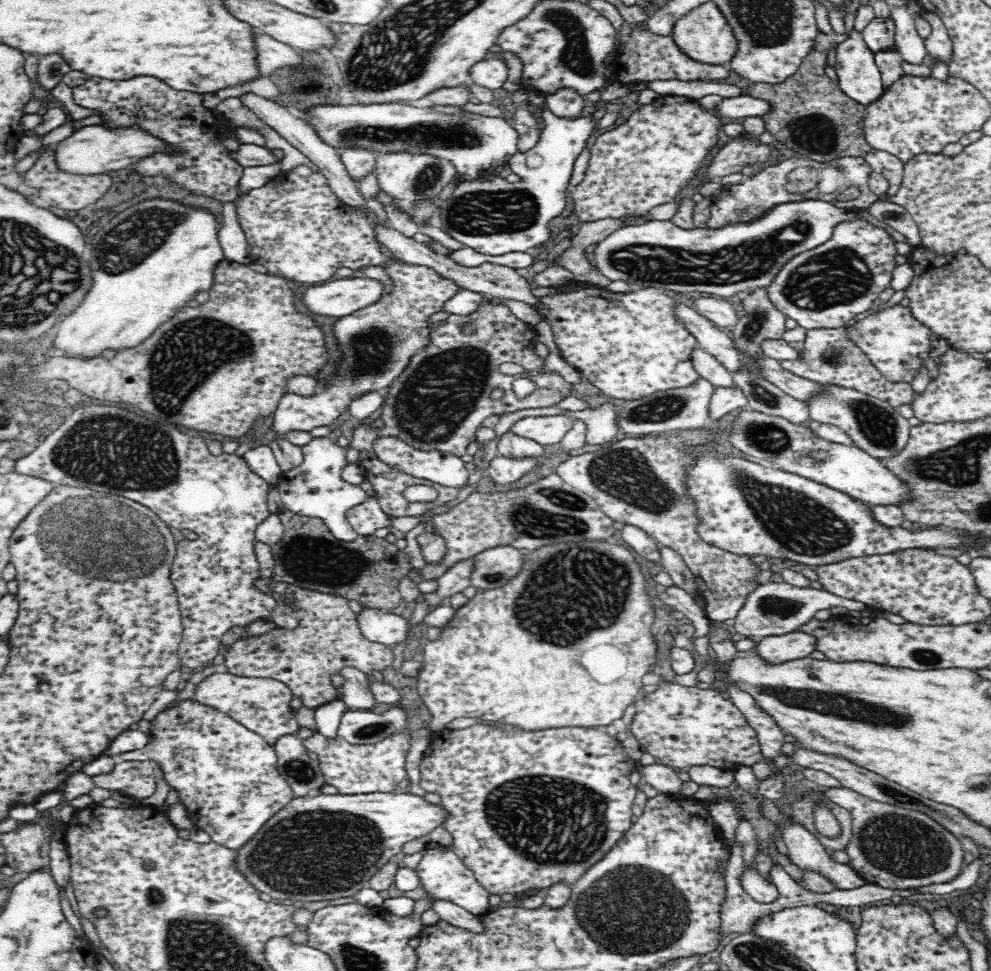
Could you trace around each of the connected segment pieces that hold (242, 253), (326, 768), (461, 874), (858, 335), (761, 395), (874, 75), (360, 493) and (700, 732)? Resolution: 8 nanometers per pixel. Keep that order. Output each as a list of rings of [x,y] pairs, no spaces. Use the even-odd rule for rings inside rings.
[[[230,203],[223,204],[221,213],[222,222],[216,237],[218,237],[218,243],[220,243],[224,258],[248,265],[253,260],[248,251],[249,246],[246,242],[246,235],[244,235],[242,227],[236,219],[236,207]]]
[[[409,731],[390,736],[376,744],[350,744],[340,737],[332,740],[316,732],[304,739],[303,743],[308,751],[318,754],[325,784],[336,786],[340,794],[392,793],[398,791],[398,784],[407,778],[405,762],[410,748]]]
[[[450,848],[448,852],[428,850],[415,870],[420,877],[424,890],[434,896],[435,900],[452,902],[479,917],[487,911],[493,910],[488,904],[489,893],[478,882],[474,873],[465,868],[460,858],[454,852],[451,852]]]
[[[894,305],[853,323],[849,328],[849,337],[890,381],[911,383],[921,362],[918,353],[927,352],[930,332],[928,327],[912,317],[908,307]]]
[[[734,373],[733,380],[740,387],[748,399],[747,407],[752,411],[786,418],[794,424],[802,424],[809,419],[809,408],[806,401],[799,401],[778,387],[763,380],[757,374]]]
[[[861,33],[852,34],[835,48],[835,71],[839,87],[850,100],[870,104],[884,92],[875,52],[870,50]]]
[[[314,437],[310,442],[301,446],[303,452],[303,460],[300,466],[282,472],[274,487],[280,495],[283,510],[292,511],[294,514],[316,517],[322,519],[324,524],[330,529],[330,533],[334,534],[338,540],[352,542],[359,534],[352,528],[352,525],[346,521],[346,510],[350,510],[354,505],[362,505],[370,500],[366,492],[342,479],[342,468],[346,466],[346,448],[338,446],[332,442],[329,437]]]
[[[661,681],[653,692],[642,691],[634,702],[634,715],[626,728],[639,742],[644,752],[654,756],[656,762],[674,768],[712,766],[730,771],[737,765],[752,766],[763,754],[756,731],[746,721],[742,711],[730,700],[724,699],[716,689],[683,686],[672,681]]]

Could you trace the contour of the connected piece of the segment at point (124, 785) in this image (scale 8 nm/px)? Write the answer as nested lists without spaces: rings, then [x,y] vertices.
[[[118,760],[114,770],[108,774],[92,777],[94,786],[106,790],[118,790],[128,796],[150,798],[156,788],[153,761],[121,761]]]

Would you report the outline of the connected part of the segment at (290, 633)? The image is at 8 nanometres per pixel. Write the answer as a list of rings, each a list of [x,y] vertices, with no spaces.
[[[274,583],[271,588],[273,588],[273,595],[275,594],[281,599],[288,599],[295,607],[304,609],[303,618],[300,618],[296,630],[276,627],[265,636],[235,641],[225,654],[228,673],[245,677],[274,678],[284,682],[292,689],[294,696],[302,698],[304,706],[317,709],[334,698],[340,698],[340,689],[334,689],[330,676],[334,672],[338,672],[342,666],[354,666],[370,675],[372,670],[384,670],[386,666],[391,666],[394,662],[392,647],[368,641],[368,638],[362,635],[358,621],[356,621],[356,613],[350,609],[348,601],[343,596],[326,594],[326,592],[318,592],[318,590],[310,590],[310,588],[300,588],[300,586],[294,587],[288,583]]]

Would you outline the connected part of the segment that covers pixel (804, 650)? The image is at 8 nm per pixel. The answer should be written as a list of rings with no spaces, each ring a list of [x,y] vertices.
[[[794,631],[780,636],[757,638],[751,652],[756,653],[768,665],[779,665],[808,657],[814,648],[816,637],[802,631]]]

